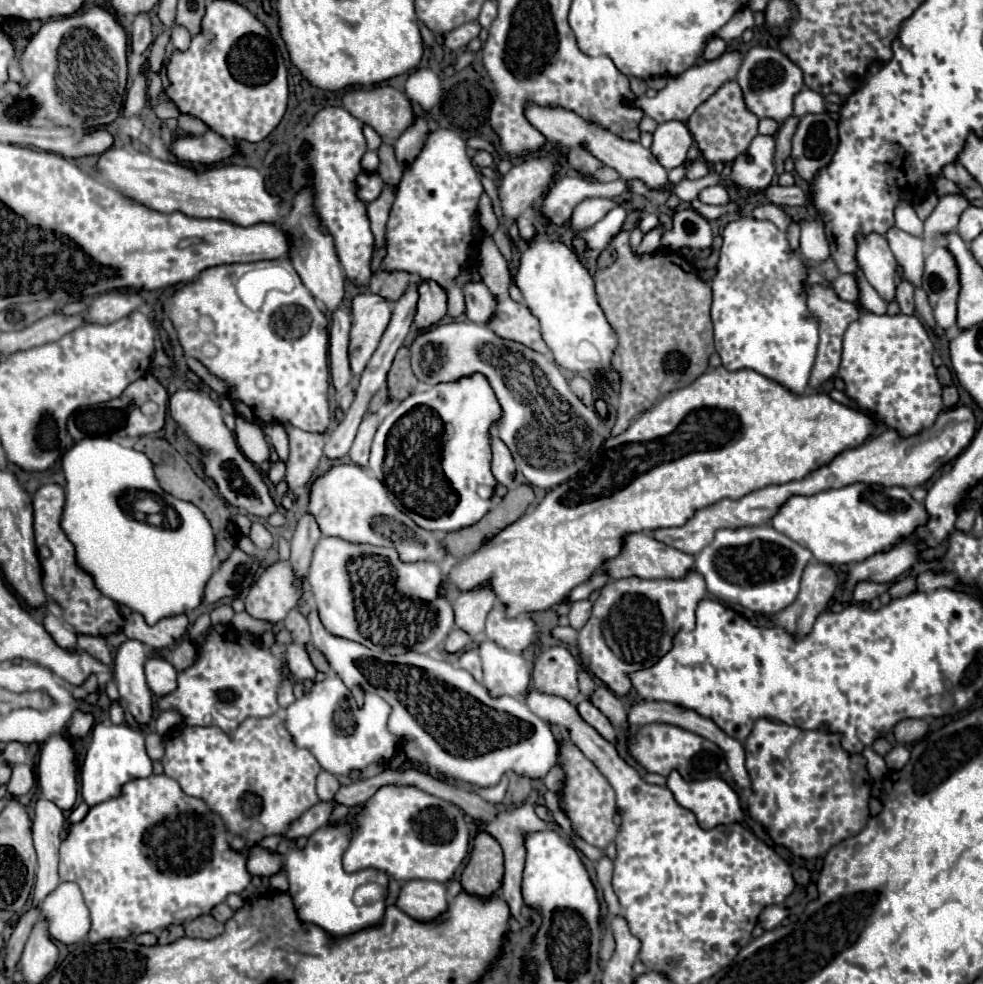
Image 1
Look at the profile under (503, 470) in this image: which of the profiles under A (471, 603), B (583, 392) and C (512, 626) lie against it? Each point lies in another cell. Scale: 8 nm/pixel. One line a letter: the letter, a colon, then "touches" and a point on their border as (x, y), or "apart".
A: apart
B: apart
C: apart

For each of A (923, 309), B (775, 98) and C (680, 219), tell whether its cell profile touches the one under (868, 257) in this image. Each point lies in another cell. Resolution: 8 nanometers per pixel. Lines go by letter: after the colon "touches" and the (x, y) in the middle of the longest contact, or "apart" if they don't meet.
A: apart
B: apart
C: apart

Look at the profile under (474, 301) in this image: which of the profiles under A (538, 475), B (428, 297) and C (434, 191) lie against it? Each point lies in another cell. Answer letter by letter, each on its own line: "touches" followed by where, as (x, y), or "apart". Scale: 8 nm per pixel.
A: touches (473, 321)
B: apart
C: touches (463, 299)

